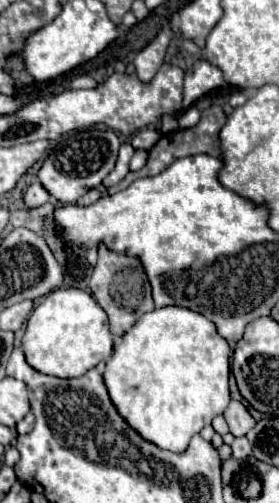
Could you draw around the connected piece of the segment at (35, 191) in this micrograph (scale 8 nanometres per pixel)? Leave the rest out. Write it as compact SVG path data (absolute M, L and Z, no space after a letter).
M37 181L37 183L33 183L27 191L25 191L25 197L23 197L23 203L25 203L25 207L39 207L39 205L43 205L43 203L47 203L49 201L49 193L45 191L45 187Z

